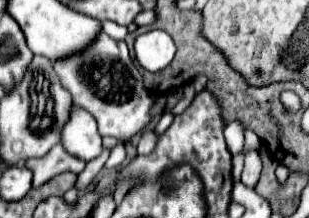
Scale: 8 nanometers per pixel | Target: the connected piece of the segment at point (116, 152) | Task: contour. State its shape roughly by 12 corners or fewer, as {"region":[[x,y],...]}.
{"region":[[125,146],[111,148],[105,168],[117,168],[125,162]]}

